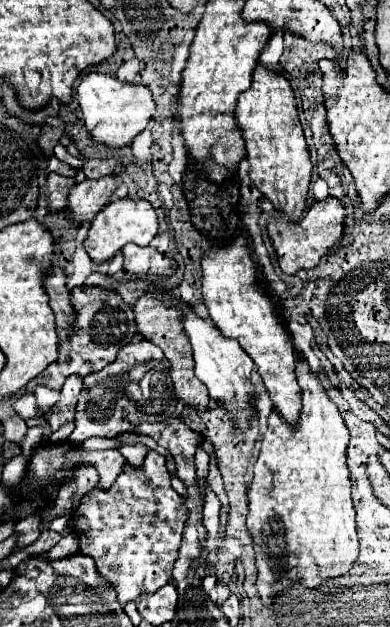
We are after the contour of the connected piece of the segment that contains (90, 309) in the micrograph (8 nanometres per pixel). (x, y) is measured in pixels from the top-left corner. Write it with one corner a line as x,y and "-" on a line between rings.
73,288
71,290
71,304
75,310
73,334
65,342
59,344
59,358
53,364
49,364
43,370
43,374
39,374
39,378
29,382
25,386
25,390
21,390
21,394
31,394
35,390
35,386
39,386
39,384
45,384
53,390
61,390
65,384
65,378
69,378
71,374
77,374
83,378
87,374
103,370
107,364
111,364
117,358
119,348
129,344
133,340
133,336
137,334
133,310
113,290

